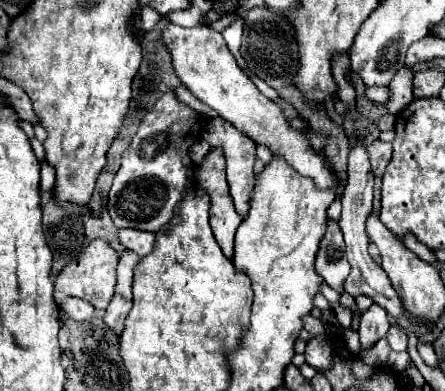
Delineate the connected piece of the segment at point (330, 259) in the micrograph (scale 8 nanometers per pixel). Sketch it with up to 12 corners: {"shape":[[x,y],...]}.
{"shape":[[338,223],[316,255],[316,273],[338,293],[350,273]]}

